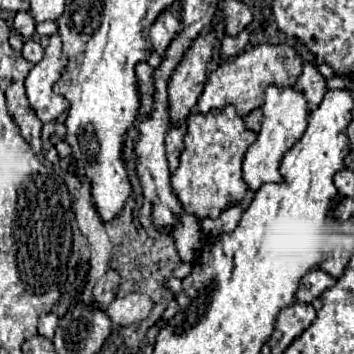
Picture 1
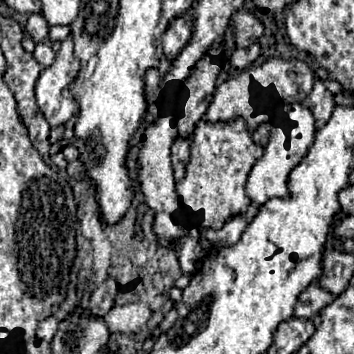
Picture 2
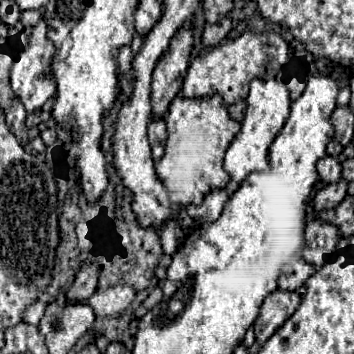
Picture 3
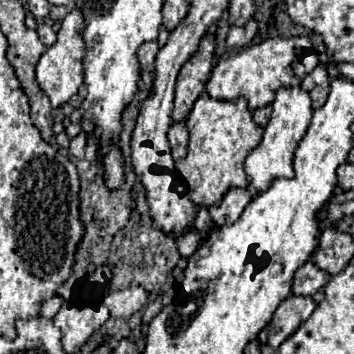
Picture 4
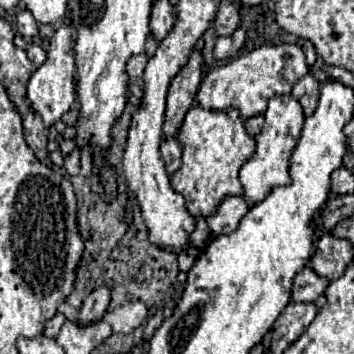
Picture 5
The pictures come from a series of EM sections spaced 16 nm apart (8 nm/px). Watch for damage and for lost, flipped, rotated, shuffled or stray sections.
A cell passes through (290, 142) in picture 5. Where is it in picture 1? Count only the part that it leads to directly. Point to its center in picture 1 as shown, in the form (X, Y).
(285, 115)

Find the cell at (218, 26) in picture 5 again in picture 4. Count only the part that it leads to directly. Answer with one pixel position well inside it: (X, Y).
(243, 8)

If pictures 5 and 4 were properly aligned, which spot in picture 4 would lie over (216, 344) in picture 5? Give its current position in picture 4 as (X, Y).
(213, 333)

